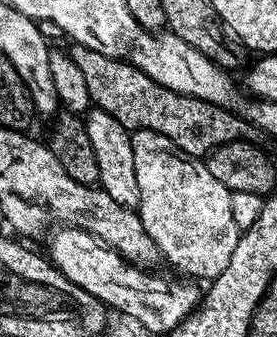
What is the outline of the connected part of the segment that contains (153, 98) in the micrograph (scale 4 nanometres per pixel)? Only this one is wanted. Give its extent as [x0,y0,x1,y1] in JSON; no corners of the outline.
[69,44,249,159]

